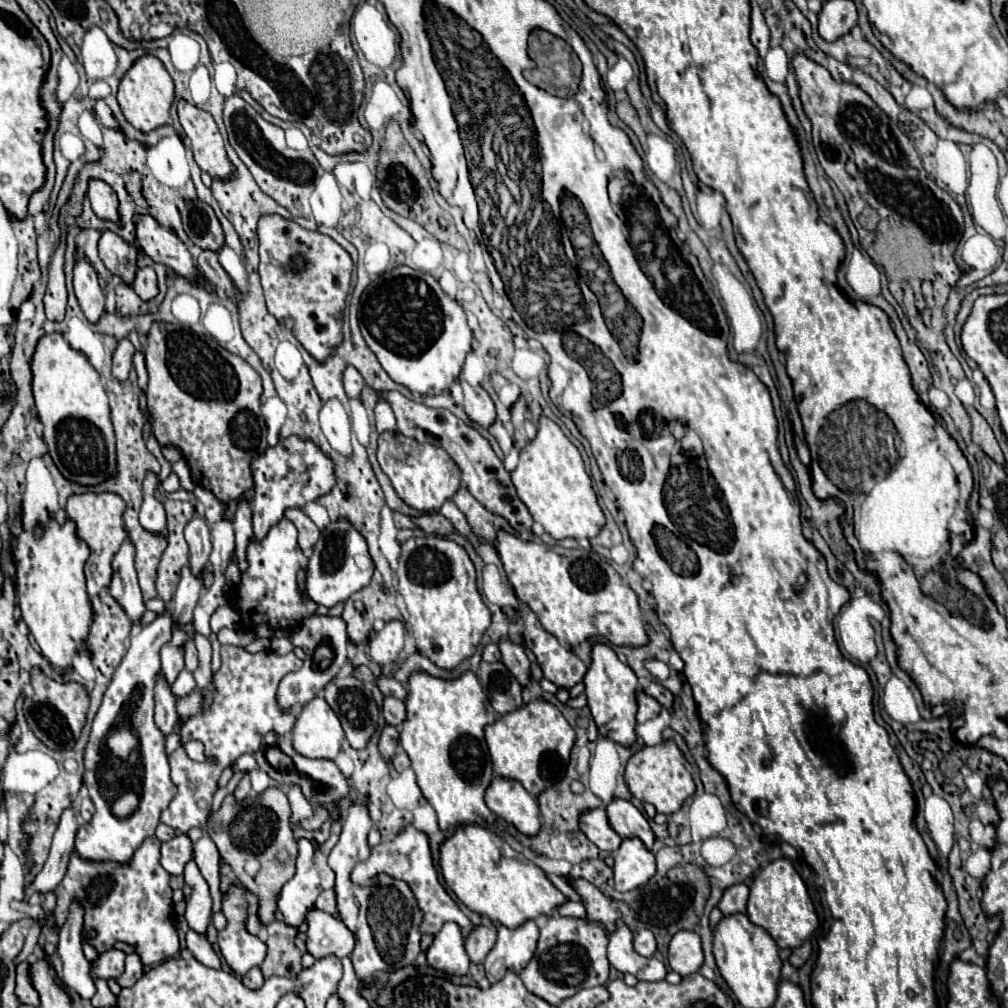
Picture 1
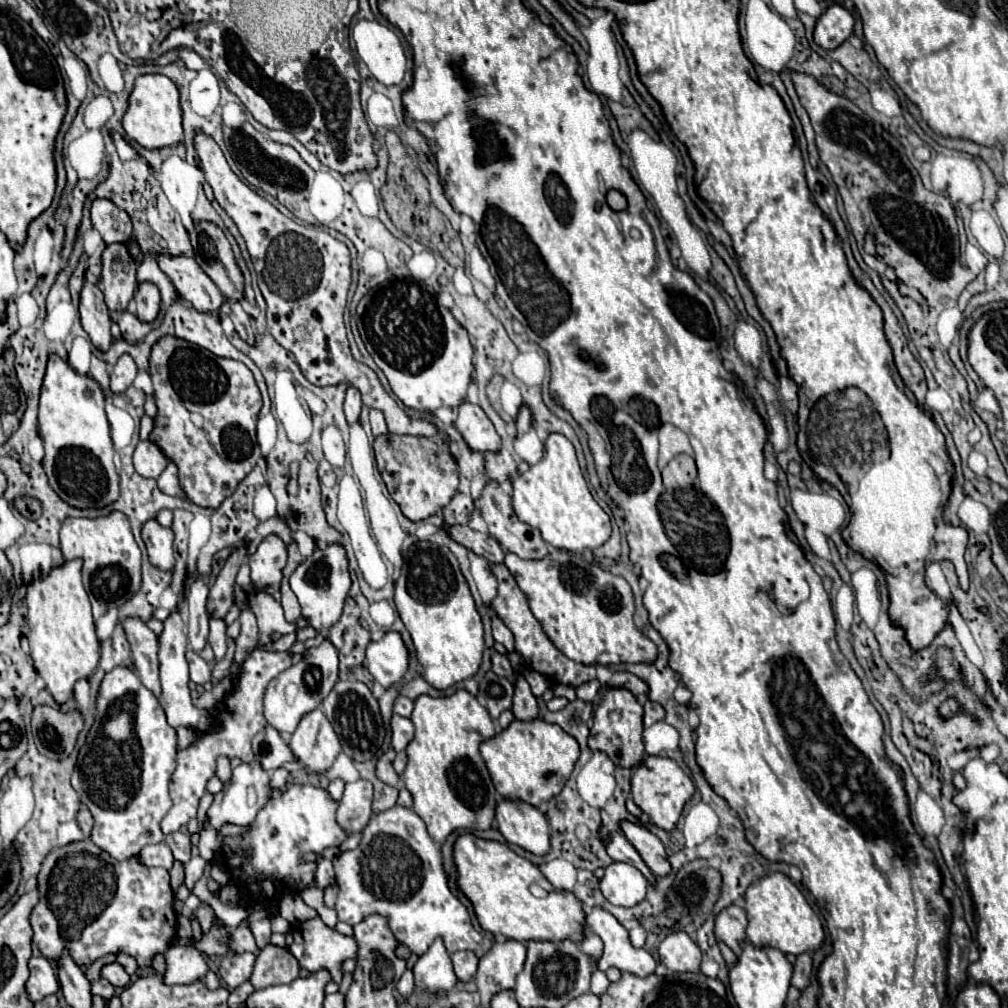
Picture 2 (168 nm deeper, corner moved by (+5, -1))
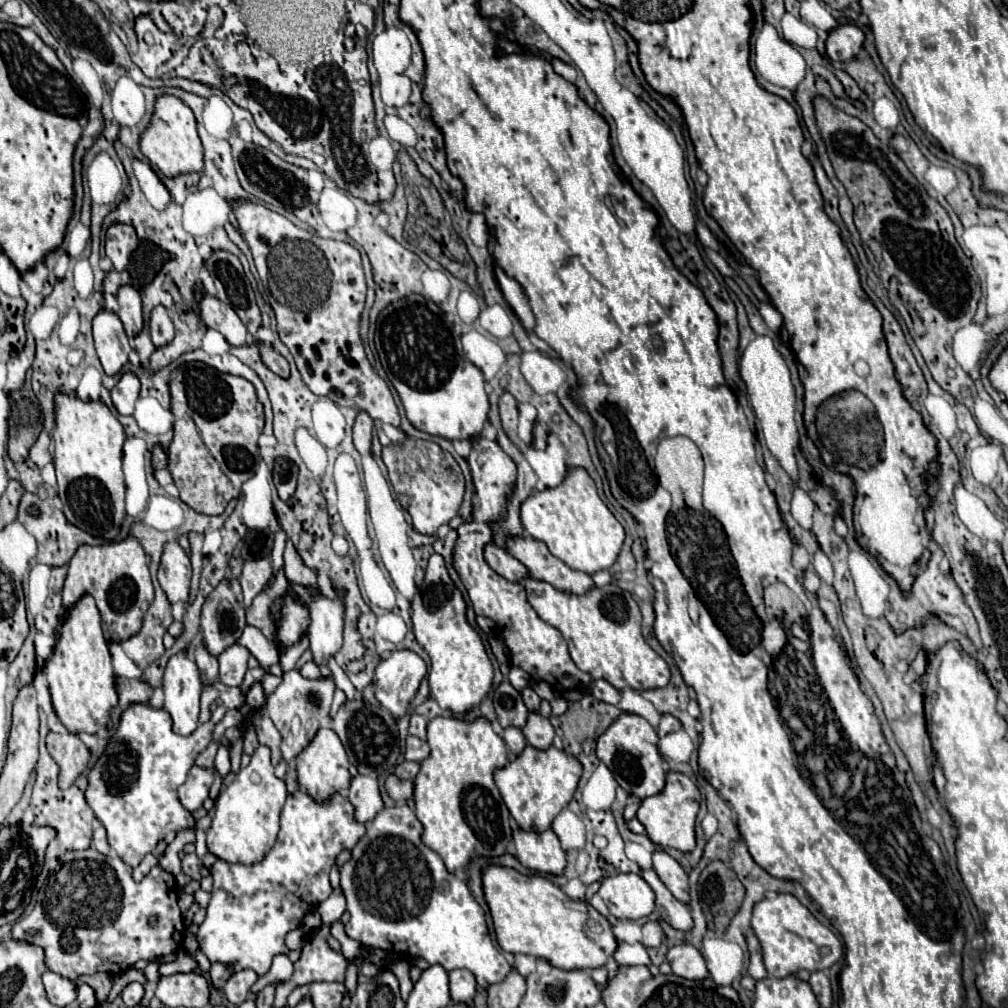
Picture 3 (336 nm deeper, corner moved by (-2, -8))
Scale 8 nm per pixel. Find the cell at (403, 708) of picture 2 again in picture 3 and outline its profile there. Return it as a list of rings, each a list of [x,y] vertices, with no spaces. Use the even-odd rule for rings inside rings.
[[[412,714],[410,718],[410,734],[412,736],[418,736],[418,738],[424,738],[426,736],[426,718],[420,716],[420,714]]]

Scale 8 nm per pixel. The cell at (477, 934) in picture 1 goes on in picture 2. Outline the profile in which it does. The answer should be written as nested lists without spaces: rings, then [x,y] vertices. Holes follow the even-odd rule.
[[[459,951],[459,953],[453,953],[451,955],[451,961],[453,961],[453,969],[455,969],[455,975],[459,981],[467,983],[473,979],[473,975],[477,973],[477,957],[471,953],[471,951]]]

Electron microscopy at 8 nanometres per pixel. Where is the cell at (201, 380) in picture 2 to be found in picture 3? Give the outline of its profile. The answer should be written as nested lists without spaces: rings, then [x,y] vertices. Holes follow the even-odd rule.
[[[188,362],[188,364],[180,364],[176,368],[176,372],[170,376],[170,382],[168,382],[168,388],[170,388],[170,396],[172,396],[172,414],[174,414],[174,438],[170,442],[170,448],[168,448],[168,456],[170,456],[170,474],[174,478],[174,484],[176,488],[180,490],[180,500],[186,502],[194,512],[198,514],[222,514],[226,504],[234,498],[238,498],[242,494],[242,484],[246,480],[250,480],[256,472],[256,466],[260,462],[260,450],[258,450],[258,436],[262,434],[264,430],[264,406],[262,402],[258,400],[256,396],[256,388],[252,386],[250,380],[242,378],[242,376],[234,376],[234,374],[228,374],[228,372],[218,372],[216,368],[204,364],[204,362]]]

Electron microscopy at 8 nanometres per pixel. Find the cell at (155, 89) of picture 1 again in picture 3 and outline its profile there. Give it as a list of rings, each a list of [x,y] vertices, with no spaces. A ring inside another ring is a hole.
[[[160,94],[154,102],[154,114],[150,124],[140,136],[142,154],[166,176],[178,176],[184,172],[202,170],[202,144],[196,132],[196,118],[192,110],[172,94]]]

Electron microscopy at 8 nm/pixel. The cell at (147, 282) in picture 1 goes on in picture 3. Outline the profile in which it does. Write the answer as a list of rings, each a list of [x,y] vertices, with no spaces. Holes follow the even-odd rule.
[[[154,306],[150,314],[150,336],[154,346],[164,346],[174,336],[174,326],[164,306]]]

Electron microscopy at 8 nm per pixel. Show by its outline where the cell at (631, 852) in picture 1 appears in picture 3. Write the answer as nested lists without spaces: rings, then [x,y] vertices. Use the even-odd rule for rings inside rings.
[[[616,874],[604,878],[598,896],[616,918],[638,920],[654,912],[654,892],[640,874]]]

